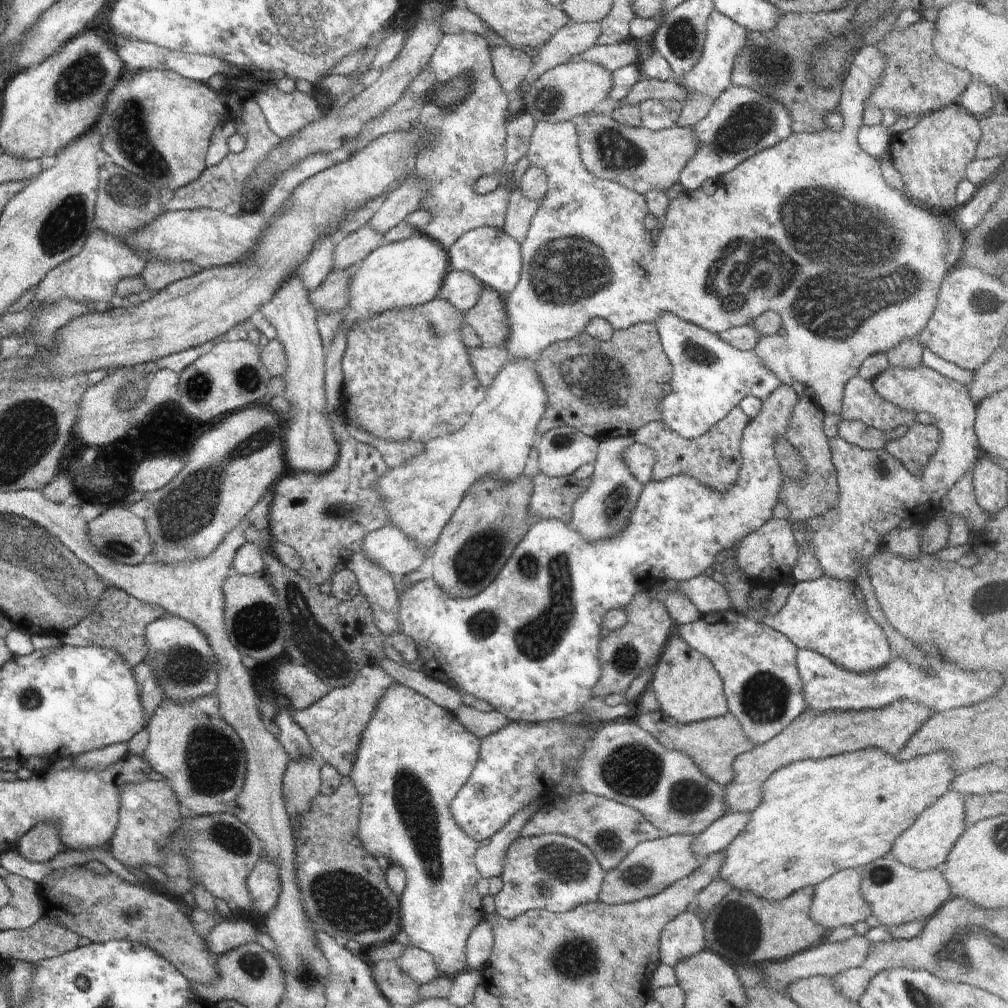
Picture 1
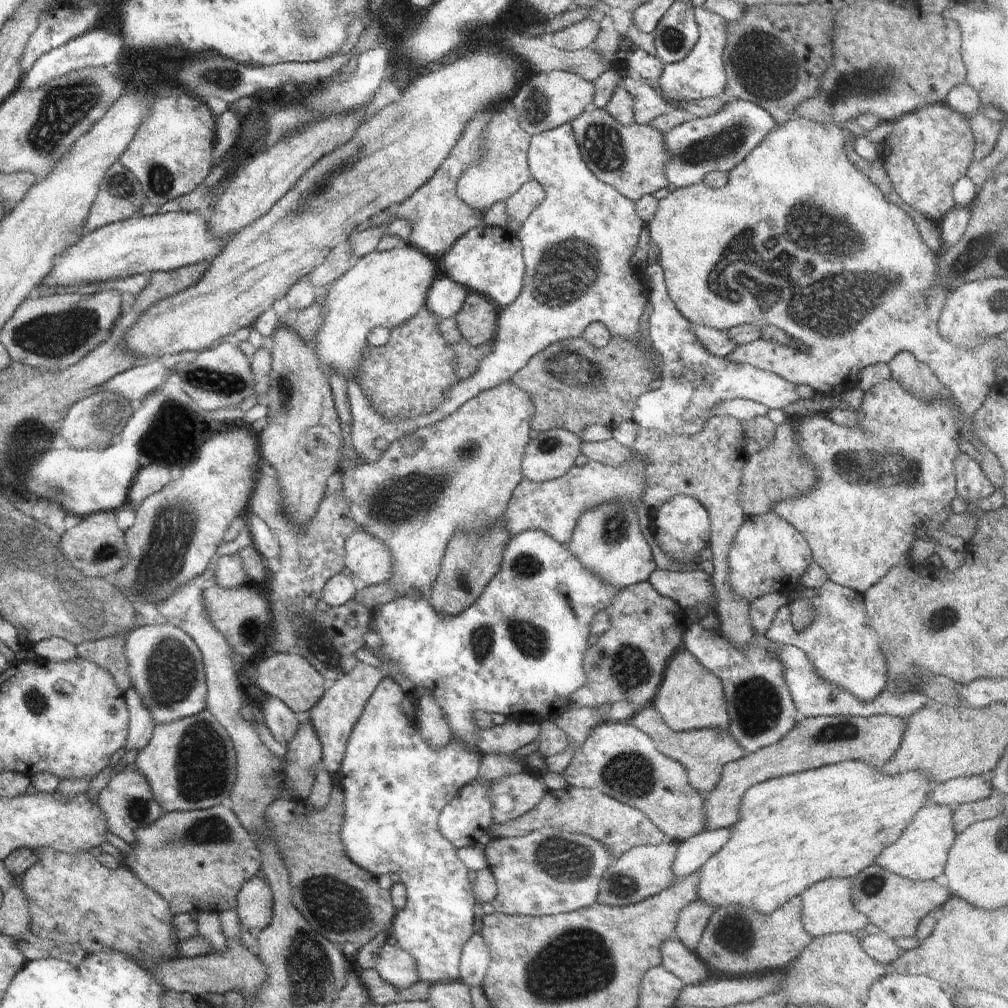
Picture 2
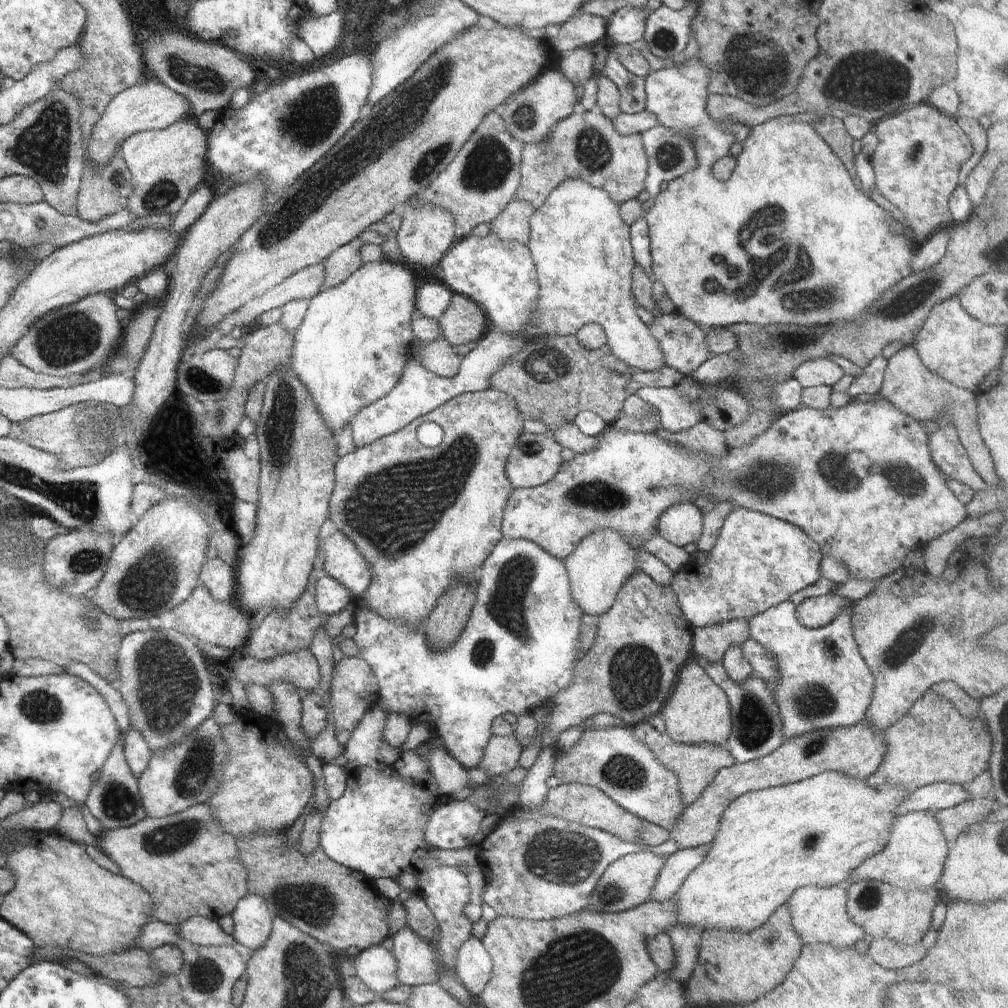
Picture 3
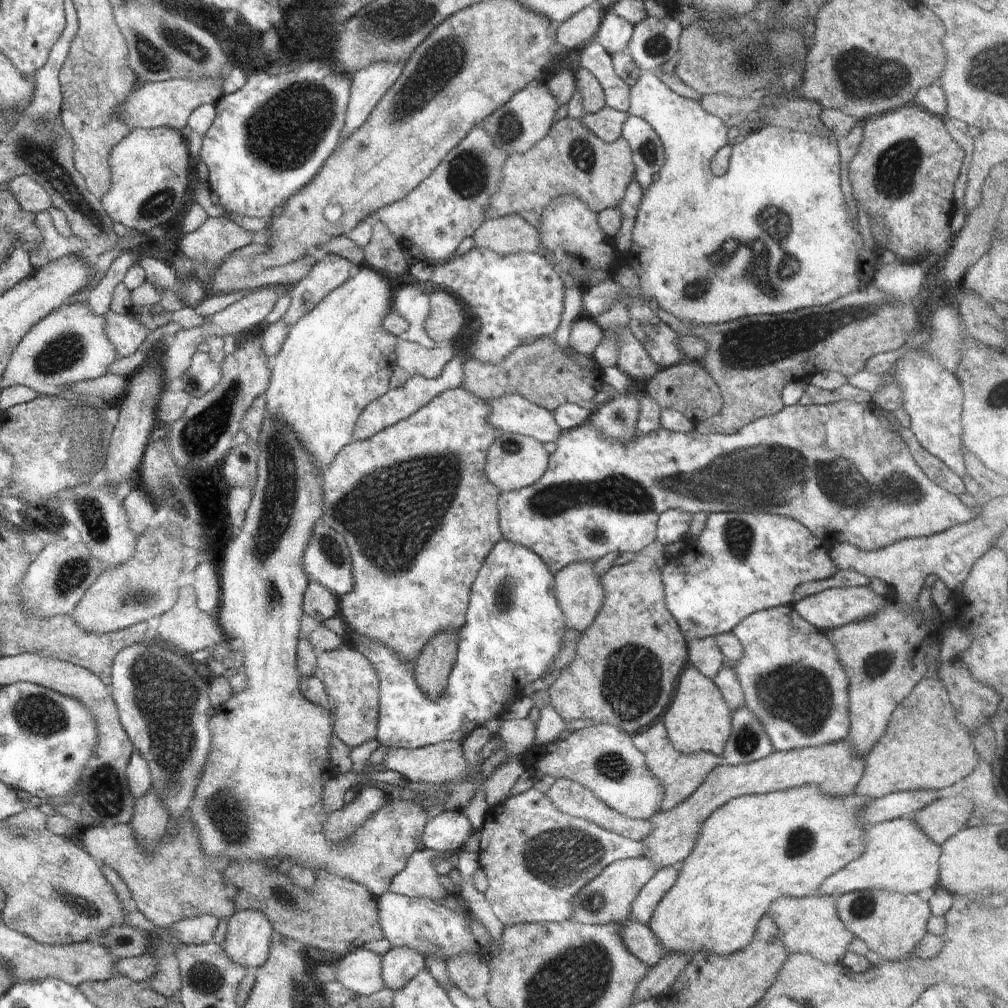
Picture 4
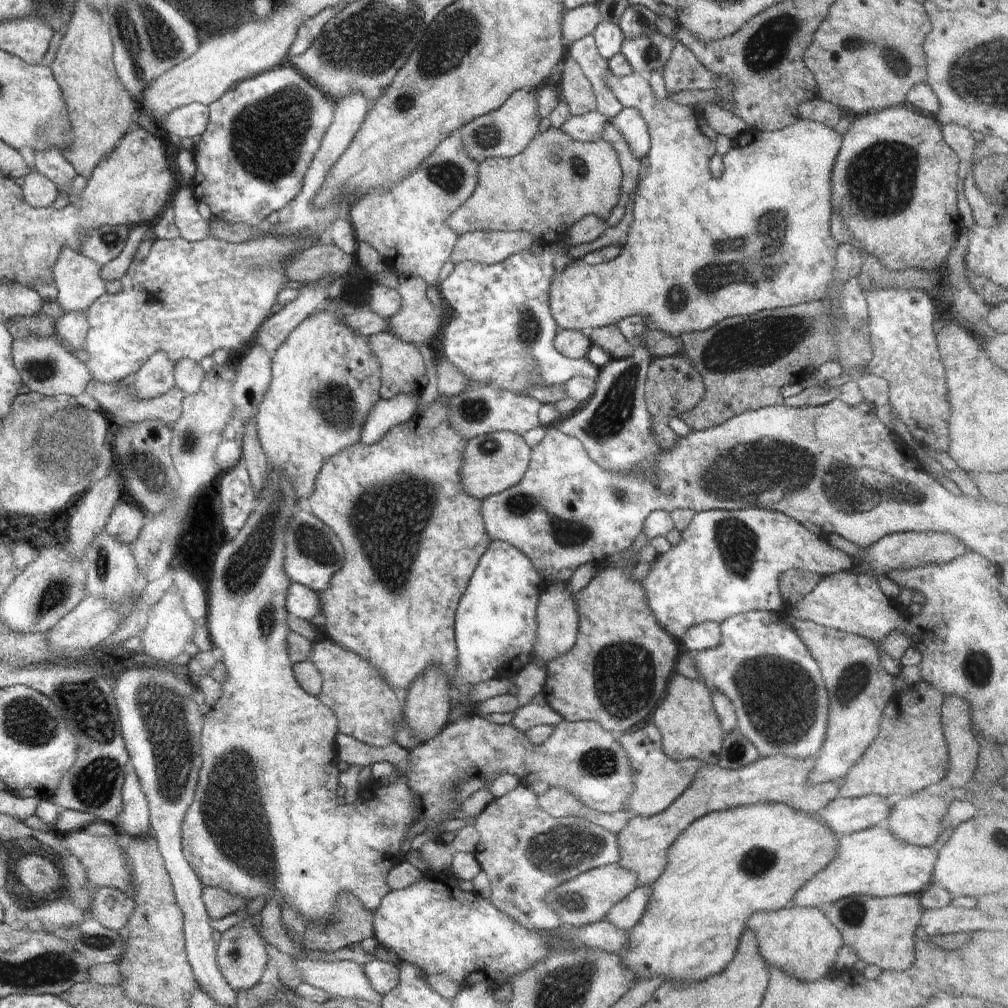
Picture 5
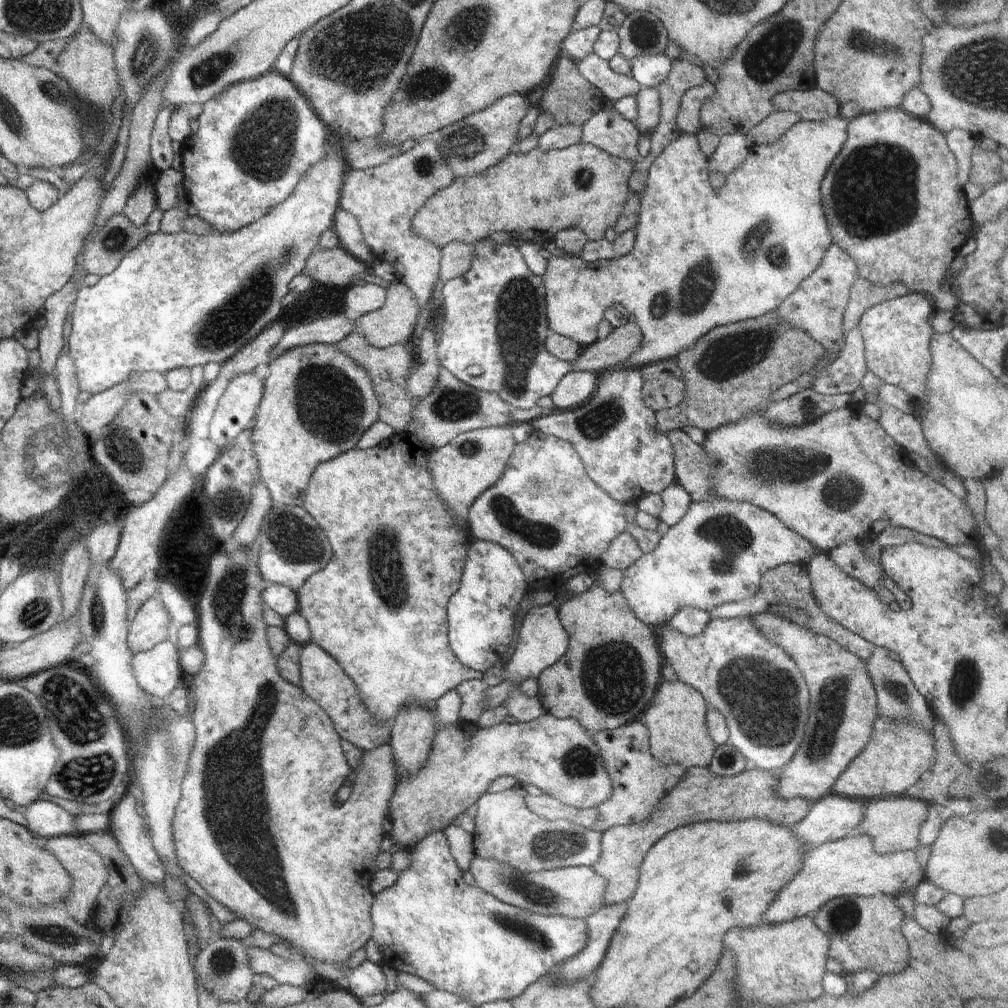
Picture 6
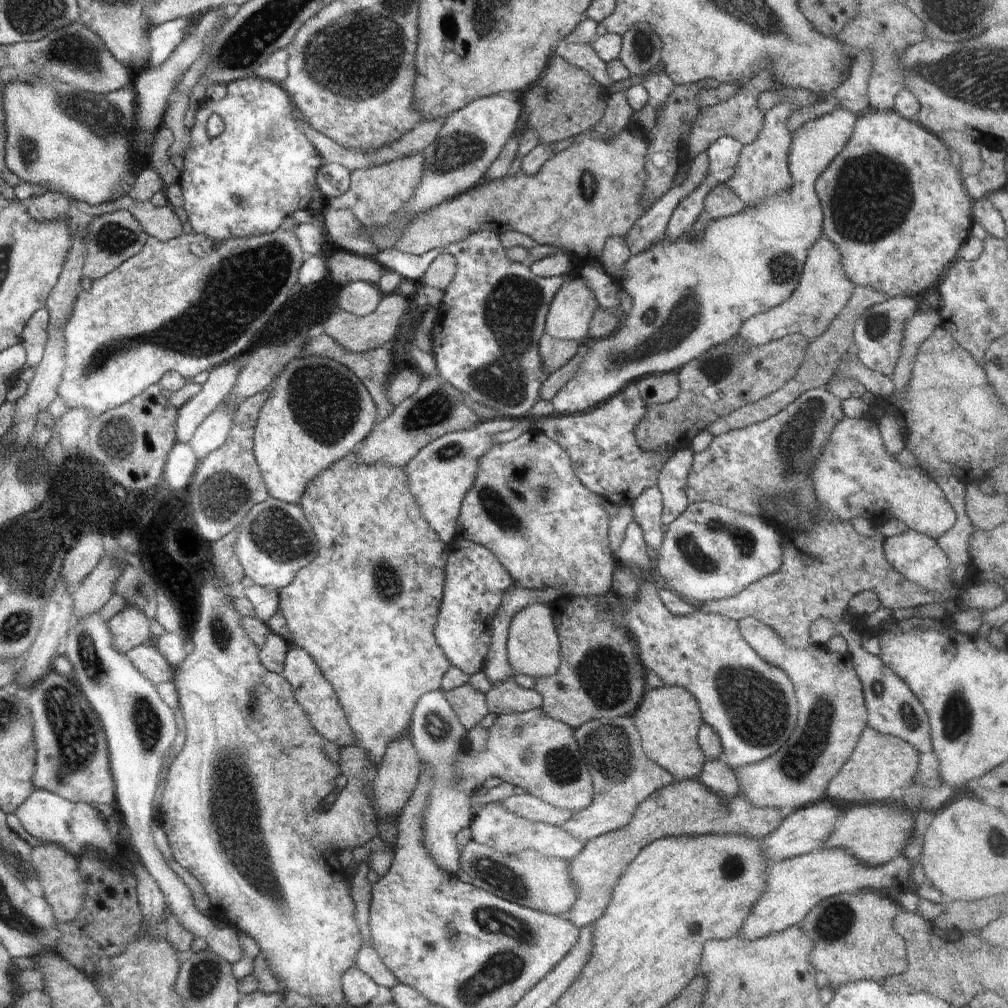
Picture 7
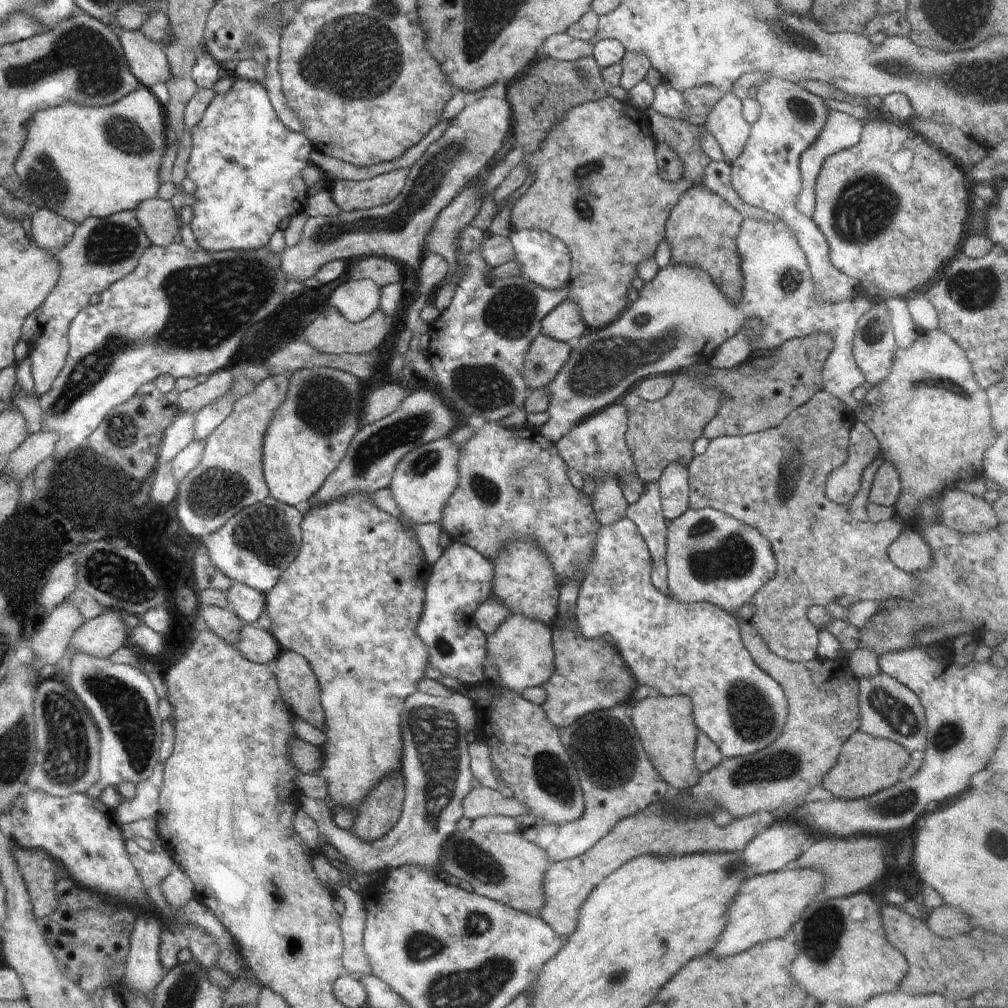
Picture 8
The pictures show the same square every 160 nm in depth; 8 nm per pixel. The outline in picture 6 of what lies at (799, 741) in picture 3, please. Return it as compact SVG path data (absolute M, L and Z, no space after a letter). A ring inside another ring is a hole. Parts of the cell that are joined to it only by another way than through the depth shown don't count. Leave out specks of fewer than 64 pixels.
M750 766L738 774L721 777L708 768L690 767L680 782L660 799L652 814L640 824L618 825L602 831L600 860L592 867L597 875L606 879L605 905L626 903L636 892L640 867L656 841L665 834L684 825L706 821L741 821L768 819L787 827L799 823L808 814L812 801L804 797L780 798L775 793L777 774Z

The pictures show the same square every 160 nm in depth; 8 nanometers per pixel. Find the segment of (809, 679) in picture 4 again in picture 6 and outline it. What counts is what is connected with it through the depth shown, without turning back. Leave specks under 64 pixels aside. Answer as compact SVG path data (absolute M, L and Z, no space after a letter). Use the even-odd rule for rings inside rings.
M739 616L730 619L712 619L703 629L701 633L696 636L688 636L673 629L670 624L663 623L655 627L656 642L658 650L662 656L664 663L670 664L677 674L680 681L693 686L704 697L708 707L716 709L725 719L729 728L729 742L741 755L745 756L748 766L758 767L762 770L772 771L782 768L786 763L793 759L797 748L802 742L806 725L809 719L809 688L805 681L802 671L798 668L796 662L789 658L789 656L777 647L772 641L769 641L753 623L752 616Z

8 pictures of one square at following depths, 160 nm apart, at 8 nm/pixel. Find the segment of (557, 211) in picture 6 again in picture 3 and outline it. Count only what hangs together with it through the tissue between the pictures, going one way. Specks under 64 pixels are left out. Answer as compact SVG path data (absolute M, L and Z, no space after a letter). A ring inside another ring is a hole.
M584 111L562 119L550 136L548 145L544 142L524 145L521 183L514 199L530 201L536 209L540 208L558 183L567 178L584 179L590 186L608 193L618 205L636 199L645 190L649 164L640 133L622 136L602 113Z

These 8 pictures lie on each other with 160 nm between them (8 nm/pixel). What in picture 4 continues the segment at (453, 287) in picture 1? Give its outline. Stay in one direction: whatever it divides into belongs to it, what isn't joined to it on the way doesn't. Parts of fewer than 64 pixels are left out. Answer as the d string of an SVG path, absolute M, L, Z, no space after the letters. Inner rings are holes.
M414 285L398 288L393 293L393 309L398 311L409 324L409 329L404 333L404 340L421 344L426 348L436 348L439 344L432 340L426 332L426 321L431 307L430 295L423 292L422 288Z

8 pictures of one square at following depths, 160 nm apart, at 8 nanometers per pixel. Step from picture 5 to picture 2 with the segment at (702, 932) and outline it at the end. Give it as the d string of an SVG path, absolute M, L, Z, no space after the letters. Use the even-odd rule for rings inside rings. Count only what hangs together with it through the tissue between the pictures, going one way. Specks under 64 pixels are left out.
M861 760L844 761L838 764L828 765L819 769L810 769L796 774L789 774L778 778L773 778L748 788L741 798L741 807L738 820L732 826L730 840L709 858L698 870L699 872L699 885L697 888L699 898L705 903L712 905L715 910L724 905L739 904L744 905L761 913L771 913L777 908L780 908L788 900L796 898L804 892L804 888L816 884L818 880L824 878L854 878L858 876L864 868L868 868L874 858L890 844L894 844L900 834L904 832L904 828L908 828L908 824L912 822L912 816L926 803L930 802L930 780L924 776L920 771L908 771L898 774L898 776L884 776L878 767L870 766Z

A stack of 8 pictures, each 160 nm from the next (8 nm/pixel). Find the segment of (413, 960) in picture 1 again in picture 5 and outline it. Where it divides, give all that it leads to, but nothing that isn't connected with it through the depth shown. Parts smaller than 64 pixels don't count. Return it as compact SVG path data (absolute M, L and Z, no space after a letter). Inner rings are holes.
M311 956L294 957L296 966L306 983L327 992L331 998L362 999L380 1004L378 994L364 972L363 965L355 961L320 961Z

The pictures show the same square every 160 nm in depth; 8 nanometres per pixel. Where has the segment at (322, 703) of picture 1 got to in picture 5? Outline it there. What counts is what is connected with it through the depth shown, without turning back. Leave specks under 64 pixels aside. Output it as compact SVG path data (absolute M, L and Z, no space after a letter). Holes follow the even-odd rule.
M323 636L313 644L310 661L323 680L318 698L337 716L338 733L376 748L387 747L395 742L393 736L395 728L402 722L404 706L372 663L336 644L328 636Z

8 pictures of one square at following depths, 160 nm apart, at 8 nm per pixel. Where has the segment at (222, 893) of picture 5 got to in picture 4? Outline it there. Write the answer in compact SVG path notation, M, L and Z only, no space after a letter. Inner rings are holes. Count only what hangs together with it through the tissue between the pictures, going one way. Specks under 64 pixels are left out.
M234 861L223 872L224 878L237 890L237 910L260 911L270 921L273 930L284 939L292 938L302 942L306 950L327 950L335 955L346 955L356 940L368 944L385 938L379 925L379 910L376 898L368 889L350 879L345 879L328 871L316 871L316 889L305 891L298 886L288 873L270 869L264 861Z

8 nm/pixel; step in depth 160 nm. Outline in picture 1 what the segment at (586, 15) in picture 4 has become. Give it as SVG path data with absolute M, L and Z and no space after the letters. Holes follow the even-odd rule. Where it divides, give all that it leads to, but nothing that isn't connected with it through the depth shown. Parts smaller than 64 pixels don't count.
M571 23L555 33L552 39L531 58L536 79L548 70L578 60L586 50L593 48L601 36L600 23Z

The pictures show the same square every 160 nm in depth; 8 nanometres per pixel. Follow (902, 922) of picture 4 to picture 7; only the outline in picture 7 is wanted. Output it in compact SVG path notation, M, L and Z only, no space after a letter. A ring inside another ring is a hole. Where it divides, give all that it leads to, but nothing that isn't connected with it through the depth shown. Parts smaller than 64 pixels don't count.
M864 889L864 892L840 893L820 901L802 920L800 927L813 940L813 951L809 962L817 971L828 976L828 985L832 988L862 979L872 979L880 983L892 975L902 975L907 969L905 940L894 930L894 917L900 912L900 906L876 891Z

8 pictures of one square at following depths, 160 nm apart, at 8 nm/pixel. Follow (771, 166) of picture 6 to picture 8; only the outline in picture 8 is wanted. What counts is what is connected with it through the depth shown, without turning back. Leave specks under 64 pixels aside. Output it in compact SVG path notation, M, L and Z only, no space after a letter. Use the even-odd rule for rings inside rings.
M830 111L824 123L823 129L820 130L816 140L808 146L808 148L802 153L799 160L799 167L802 175L802 188L800 189L796 208L806 216L814 215L815 209L815 190L814 185L818 178L822 163L835 152L841 151L856 146L860 142L861 132L864 126L864 121L844 113L841 111ZM744 219L736 239L739 265L744 284L740 300L734 304L712 280L712 277L701 271L701 268L670 263L658 269L652 280L646 281L638 289L638 298L629 302L624 312L608 326L601 329L591 329L583 322L581 308L571 301L564 299L550 314L541 320L541 333L557 341L565 342L572 347L570 358L562 370L547 386L550 400L548 407L549 420L538 428L540 437L545 437L550 443L559 441L567 432L583 418L592 416L607 406L621 400L642 379L654 375L674 375L684 372L692 365L707 364L713 352L729 338L732 338L743 327L748 319L758 319L761 322L759 338L753 341L754 351L770 351L779 347L784 341L802 338L814 333L828 333L833 338L833 349L824 361L821 370L823 390L847 404L853 411L859 407L852 391L862 387L865 376L858 368L852 354L852 341L856 332L858 319L865 315L872 304L867 297L852 295L839 303L826 304L815 294L811 272L804 254L792 229L783 220L775 223Z

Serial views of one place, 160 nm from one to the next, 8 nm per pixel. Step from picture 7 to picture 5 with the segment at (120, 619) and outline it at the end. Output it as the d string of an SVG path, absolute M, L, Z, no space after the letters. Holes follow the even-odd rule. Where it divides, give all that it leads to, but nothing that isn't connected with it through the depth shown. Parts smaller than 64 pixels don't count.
M170 588L170 592L161 596L161 599L153 605L153 608L148 624L139 636L142 640L140 650L152 656L154 660L171 663L186 650L186 646L190 642L193 642L192 636L194 636L196 625L199 622L188 616L184 606L182 606L180 594L172 592L172 588Z

